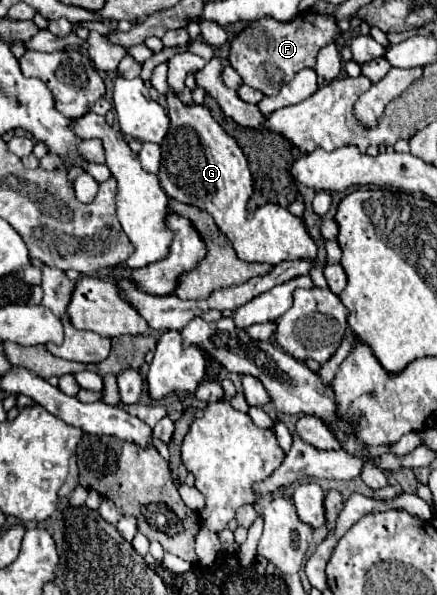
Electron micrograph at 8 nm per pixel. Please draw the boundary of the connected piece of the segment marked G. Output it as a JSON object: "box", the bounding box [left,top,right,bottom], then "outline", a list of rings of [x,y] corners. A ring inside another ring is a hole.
{"box":[160,91,316,263],"outline":[[[172,91],[168,99],[170,129],[162,143],[160,183],[164,191],[180,201],[212,215],[218,229],[230,239],[238,257],[250,263],[272,263],[314,259],[316,245],[300,217],[282,205],[262,205],[246,217],[246,201],[252,195],[252,175],[238,143],[214,121],[204,105],[186,105]]]}

